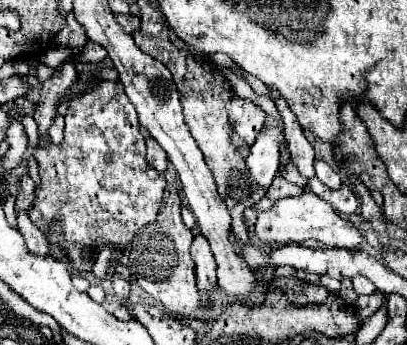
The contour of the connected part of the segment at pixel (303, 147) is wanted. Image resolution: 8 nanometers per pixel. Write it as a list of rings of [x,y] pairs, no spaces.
[[[270,91],[272,101],[276,103],[282,121],[284,121],[284,135],[288,139],[288,151],[292,155],[292,161],[296,163],[296,167],[300,169],[300,173],[304,177],[314,177],[314,147],[308,143],[308,139],[302,133],[302,127],[298,125],[298,119],[292,115],[290,107],[286,105],[284,99],[280,99],[282,95],[278,91]]]

